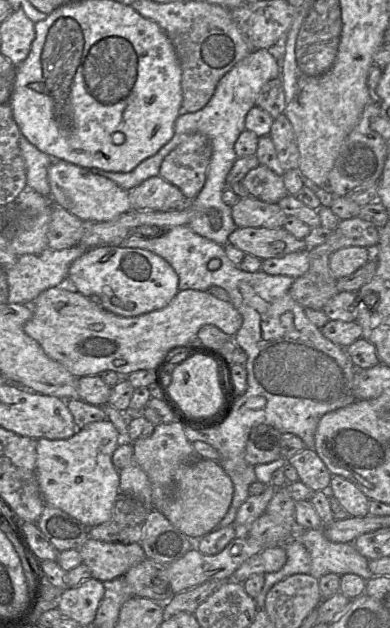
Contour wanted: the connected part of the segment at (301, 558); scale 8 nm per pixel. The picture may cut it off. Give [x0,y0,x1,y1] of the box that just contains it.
[255,538,311,609]

